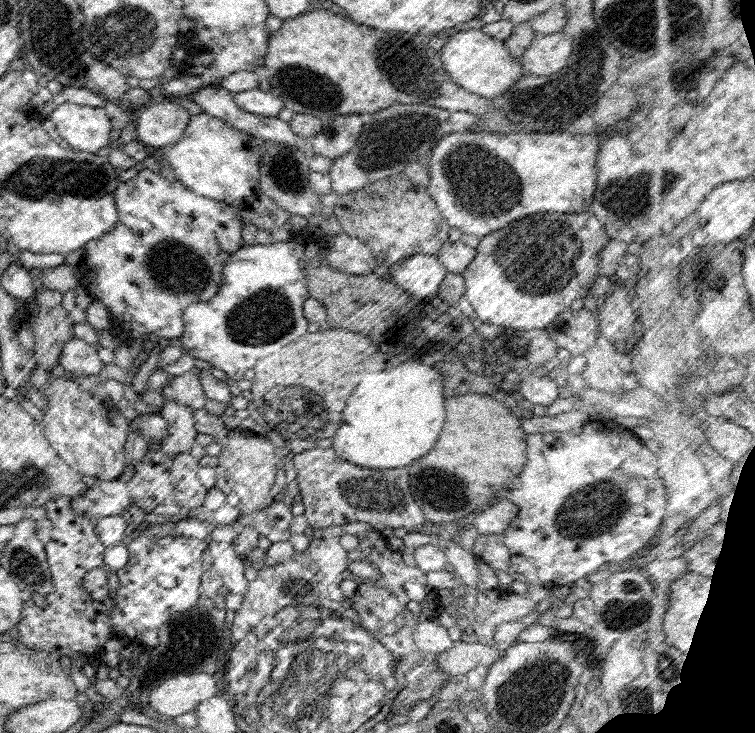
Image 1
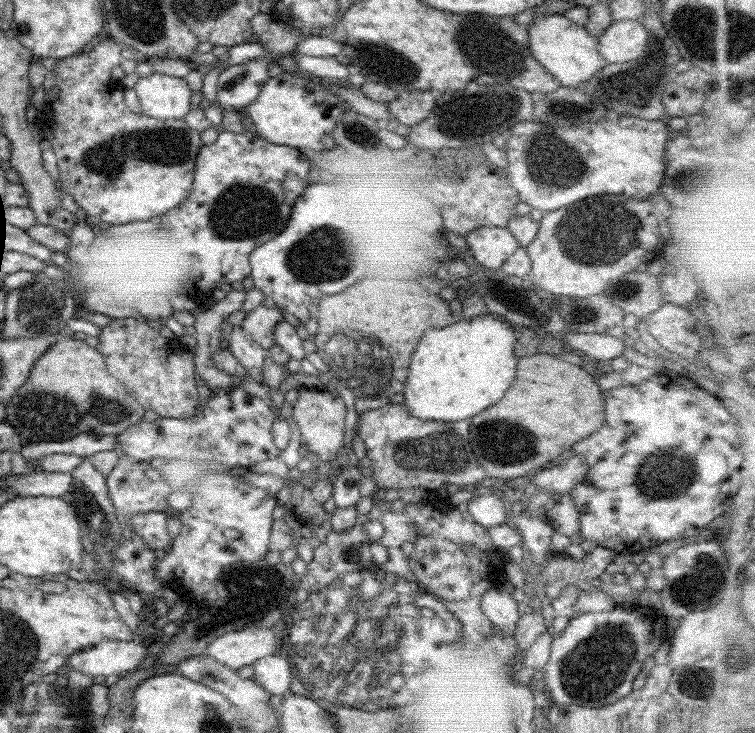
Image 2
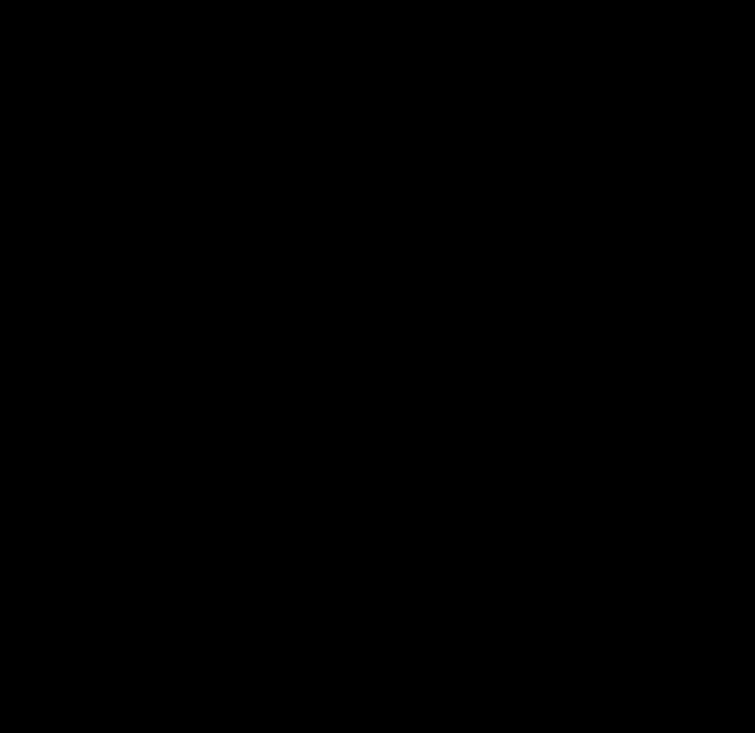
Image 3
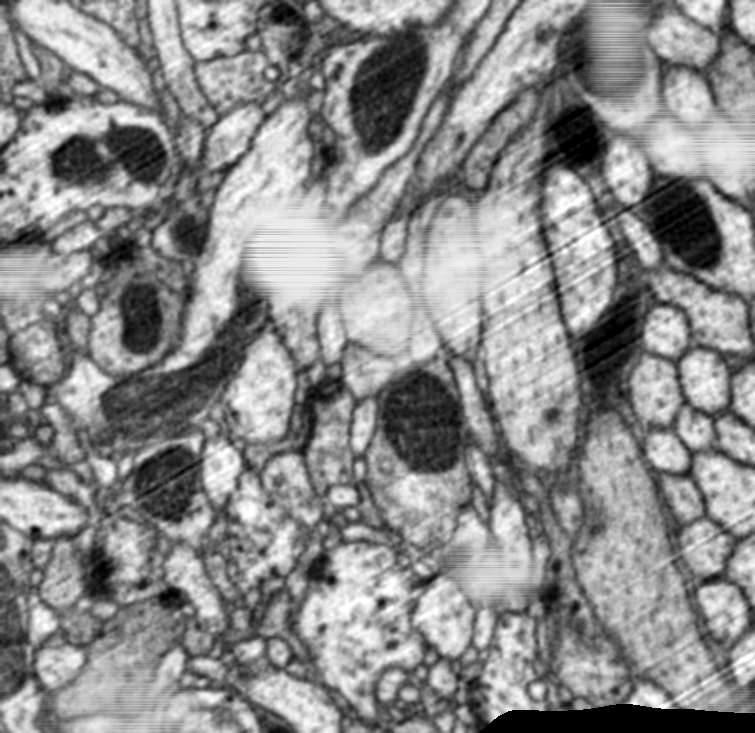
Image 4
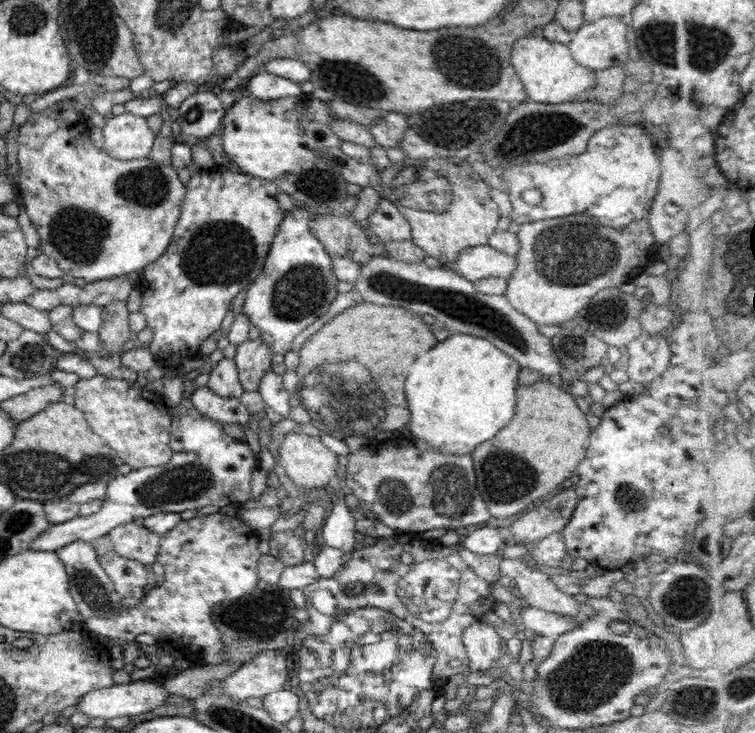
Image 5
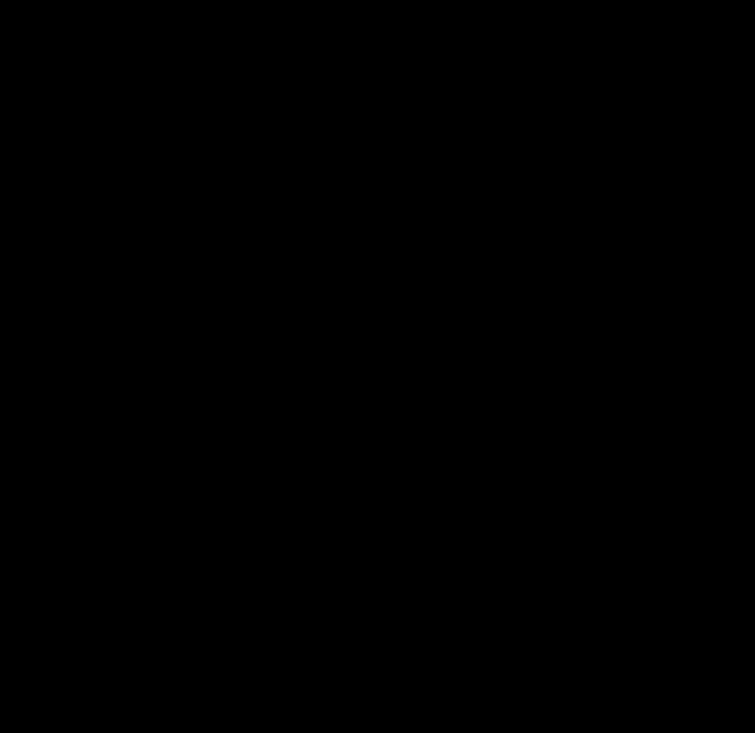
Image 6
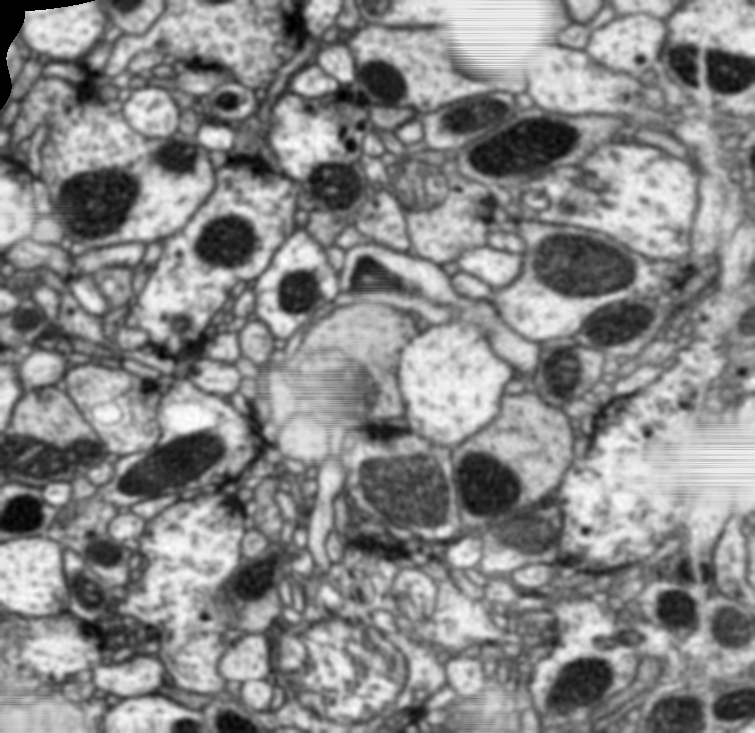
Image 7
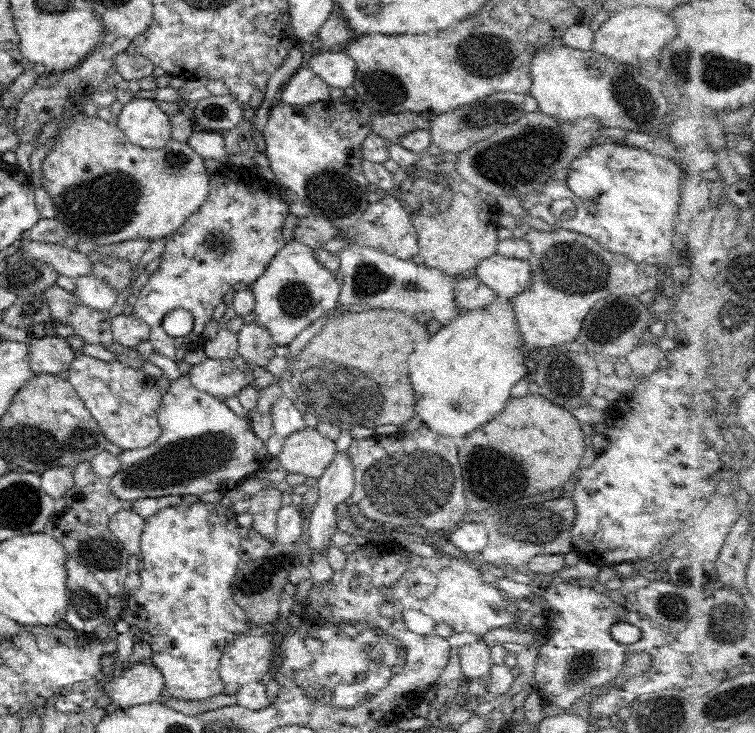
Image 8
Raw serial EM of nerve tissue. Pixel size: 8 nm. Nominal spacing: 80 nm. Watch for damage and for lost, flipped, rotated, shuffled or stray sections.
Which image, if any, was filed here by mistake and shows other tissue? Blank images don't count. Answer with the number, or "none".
4

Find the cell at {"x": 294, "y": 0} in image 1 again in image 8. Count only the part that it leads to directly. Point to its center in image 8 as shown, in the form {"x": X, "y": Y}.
{"x": 310, "y": 3}

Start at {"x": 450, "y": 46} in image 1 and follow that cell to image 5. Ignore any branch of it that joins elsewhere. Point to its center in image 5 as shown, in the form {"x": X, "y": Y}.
{"x": 549, "y": 75}

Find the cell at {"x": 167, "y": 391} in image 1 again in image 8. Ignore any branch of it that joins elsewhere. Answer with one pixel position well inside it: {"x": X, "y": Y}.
{"x": 256, "y": 346}

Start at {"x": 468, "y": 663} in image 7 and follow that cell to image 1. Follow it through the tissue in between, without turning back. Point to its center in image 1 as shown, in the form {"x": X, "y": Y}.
{"x": 429, "y": 637}

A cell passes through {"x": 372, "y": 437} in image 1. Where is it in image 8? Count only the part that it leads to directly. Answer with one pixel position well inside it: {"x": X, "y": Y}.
{"x": 463, "y": 376}

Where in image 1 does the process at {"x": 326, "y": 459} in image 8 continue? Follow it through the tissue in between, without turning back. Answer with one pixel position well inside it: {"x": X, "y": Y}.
{"x": 248, "y": 461}

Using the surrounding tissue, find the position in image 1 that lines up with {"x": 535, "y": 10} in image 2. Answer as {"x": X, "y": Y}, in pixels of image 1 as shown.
{"x": 454, "y": 28}

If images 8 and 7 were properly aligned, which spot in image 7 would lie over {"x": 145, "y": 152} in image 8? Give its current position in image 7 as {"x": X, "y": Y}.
{"x": 152, "y": 145}

